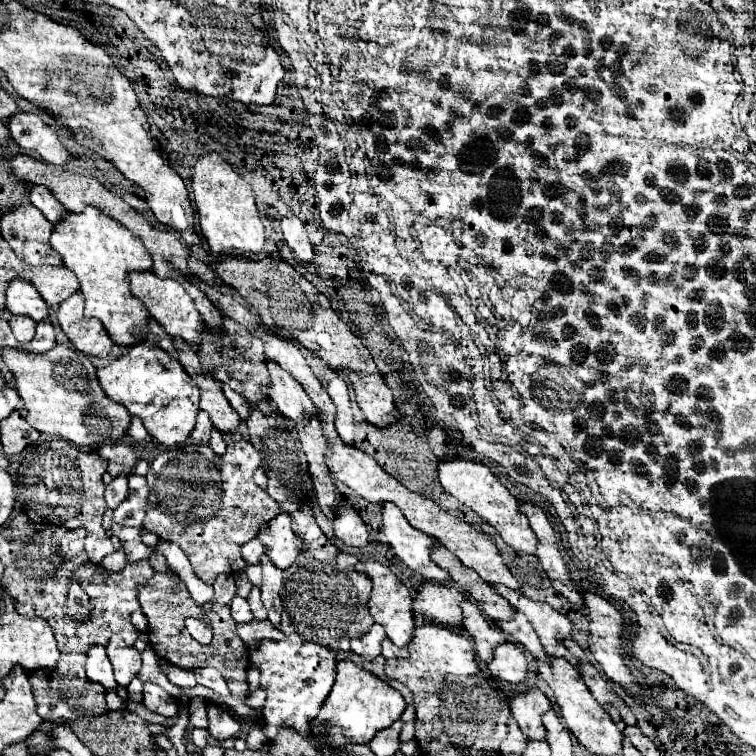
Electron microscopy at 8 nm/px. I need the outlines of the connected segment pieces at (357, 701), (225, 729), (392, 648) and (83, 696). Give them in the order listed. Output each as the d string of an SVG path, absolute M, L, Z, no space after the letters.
M353 661L337 663L337 677L331 693L319 709L319 715L311 721L309 737L315 745L367 745L377 731L391 727L405 711L405 699L389 683L381 681L371 671L365 671Z
M209 705L207 707L209 715L209 735L217 741L231 739L239 731L239 719L225 707L221 705Z
M385 639L385 641L383 641L381 655L383 655L385 659L393 659L393 657L409 657L409 651L407 651L407 647L397 647L391 639Z
M57 669L53 671L33 671L29 675L33 695L37 701L37 711L43 719L75 719L77 715L103 715L107 711L105 687L87 679L61 675Z

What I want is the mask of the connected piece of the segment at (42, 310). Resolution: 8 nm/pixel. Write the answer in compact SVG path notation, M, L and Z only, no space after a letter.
M13 279L7 289L7 309L15 315L29 315L33 321L41 323L49 317L49 309L35 287L25 279Z

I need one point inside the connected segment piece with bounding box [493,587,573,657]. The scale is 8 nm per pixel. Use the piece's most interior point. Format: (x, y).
(553, 628)

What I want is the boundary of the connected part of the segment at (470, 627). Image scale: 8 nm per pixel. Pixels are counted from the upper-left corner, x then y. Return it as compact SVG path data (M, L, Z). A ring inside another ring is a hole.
M465 601L461 603L461 609L463 609L463 627L475 639L477 655L485 663L489 663L489 659L493 659L493 651L499 645L507 643L507 639L503 637L503 631L499 631L489 619L485 619L485 615L475 603Z

